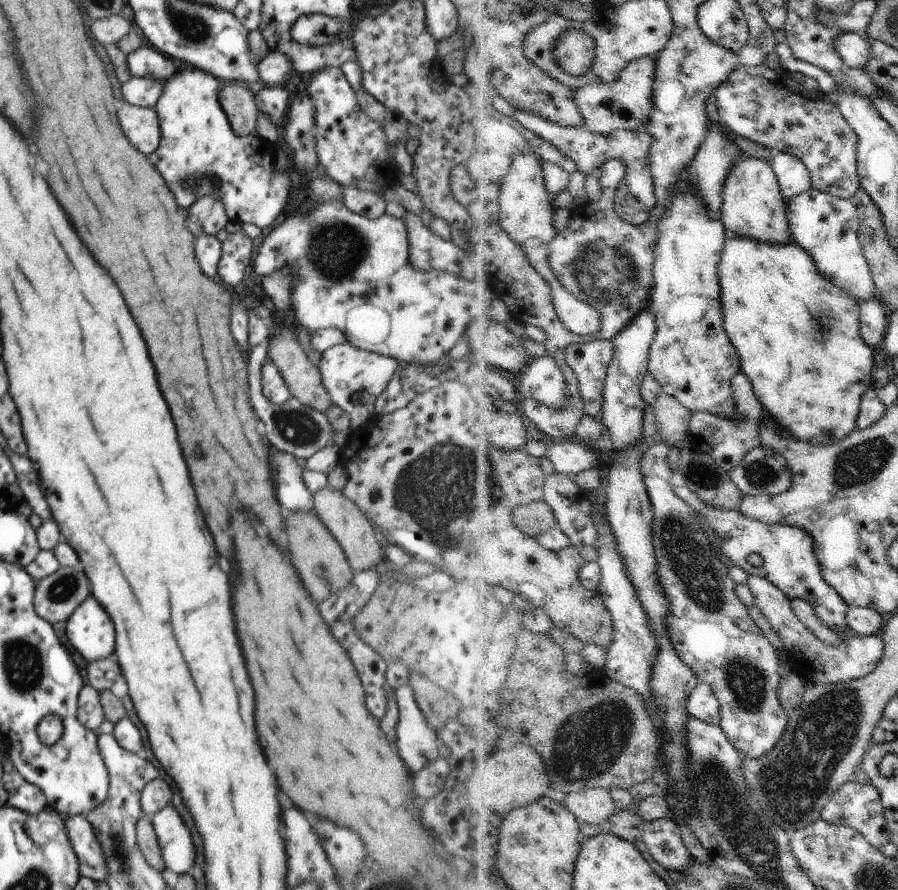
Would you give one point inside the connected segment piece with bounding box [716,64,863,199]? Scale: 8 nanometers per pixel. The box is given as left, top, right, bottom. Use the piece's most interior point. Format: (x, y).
(767, 106)

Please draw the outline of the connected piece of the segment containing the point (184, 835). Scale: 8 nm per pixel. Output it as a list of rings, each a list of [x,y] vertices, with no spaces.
[[[166,806],[150,816],[166,869],[186,874],[194,864],[194,844],[180,814]]]

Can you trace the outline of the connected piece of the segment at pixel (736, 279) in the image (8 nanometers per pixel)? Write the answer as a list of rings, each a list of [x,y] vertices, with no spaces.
[[[730,233],[727,246],[724,249],[723,261],[720,263],[720,278],[723,282],[723,302],[725,306],[725,326],[728,334],[739,350],[743,362],[743,371],[752,379],[756,394],[765,403],[768,416],[774,418],[784,432],[788,432],[798,440],[811,442],[814,446],[834,446],[836,442],[846,440],[859,426],[859,418],[863,409],[863,400],[868,390],[875,388],[874,370],[876,370],[876,350],[864,340],[863,333],[863,306],[856,300],[854,294],[848,294],[840,286],[836,286],[832,280],[828,280],[822,272],[818,262],[808,250],[804,250],[798,241],[792,244],[758,242],[740,238]]]

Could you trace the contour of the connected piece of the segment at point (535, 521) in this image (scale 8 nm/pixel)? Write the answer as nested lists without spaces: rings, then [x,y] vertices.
[[[545,500],[516,508],[514,520],[522,530],[534,538],[548,534],[559,524],[556,511]]]

